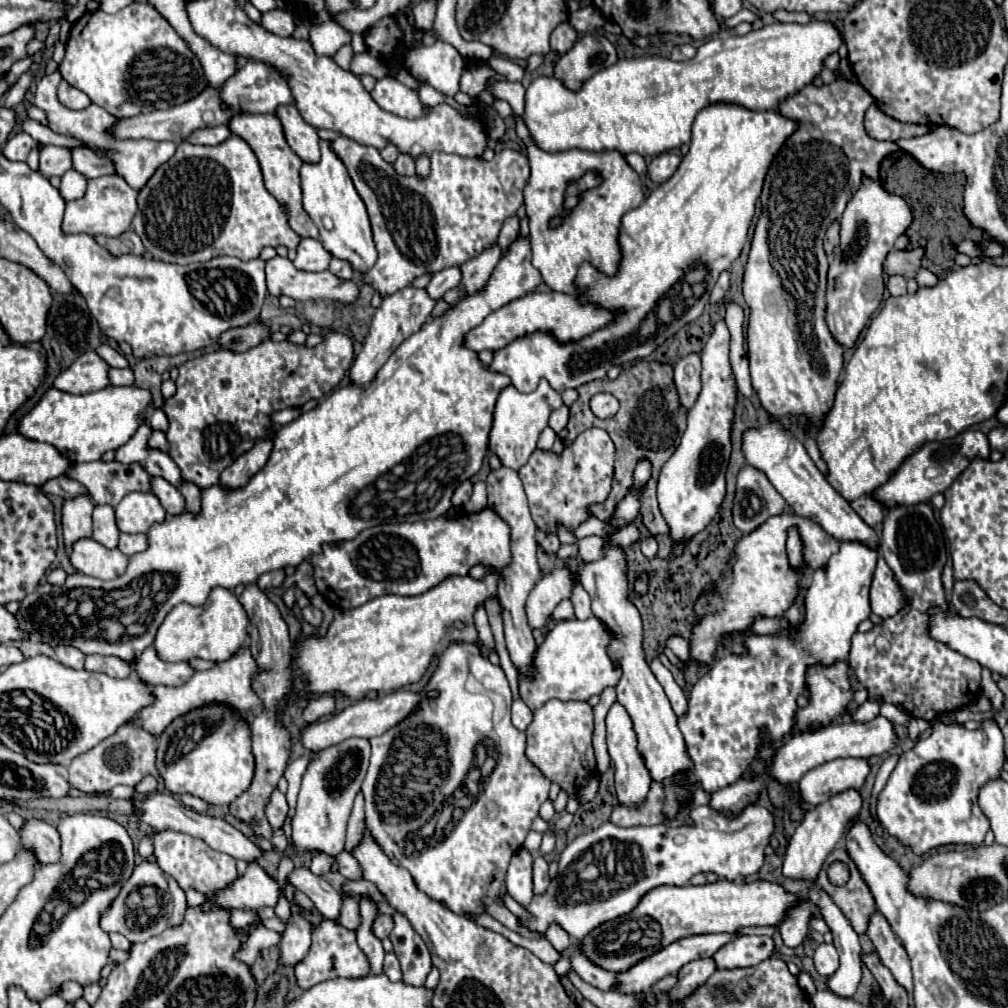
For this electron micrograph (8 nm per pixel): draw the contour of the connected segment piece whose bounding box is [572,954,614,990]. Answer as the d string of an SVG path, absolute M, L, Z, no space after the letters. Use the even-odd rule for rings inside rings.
M576 954L572 962L574 962L572 968L578 972L578 976L584 982L588 982L588 984L592 984L592 986L596 986L600 990L608 990L610 986L614 986L614 972L592 964L584 954Z

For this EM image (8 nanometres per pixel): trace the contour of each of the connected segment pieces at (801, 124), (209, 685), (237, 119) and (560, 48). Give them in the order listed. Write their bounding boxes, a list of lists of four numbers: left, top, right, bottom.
[[744,78,900,430],[138,648,262,736],[228,112,318,238],[550,20,578,54]]

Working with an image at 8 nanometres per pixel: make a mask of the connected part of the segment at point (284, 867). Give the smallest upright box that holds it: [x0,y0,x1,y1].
[276,854,294,888]

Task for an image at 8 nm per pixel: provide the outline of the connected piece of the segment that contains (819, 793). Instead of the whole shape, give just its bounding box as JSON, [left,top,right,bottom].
[798,758,870,806]

